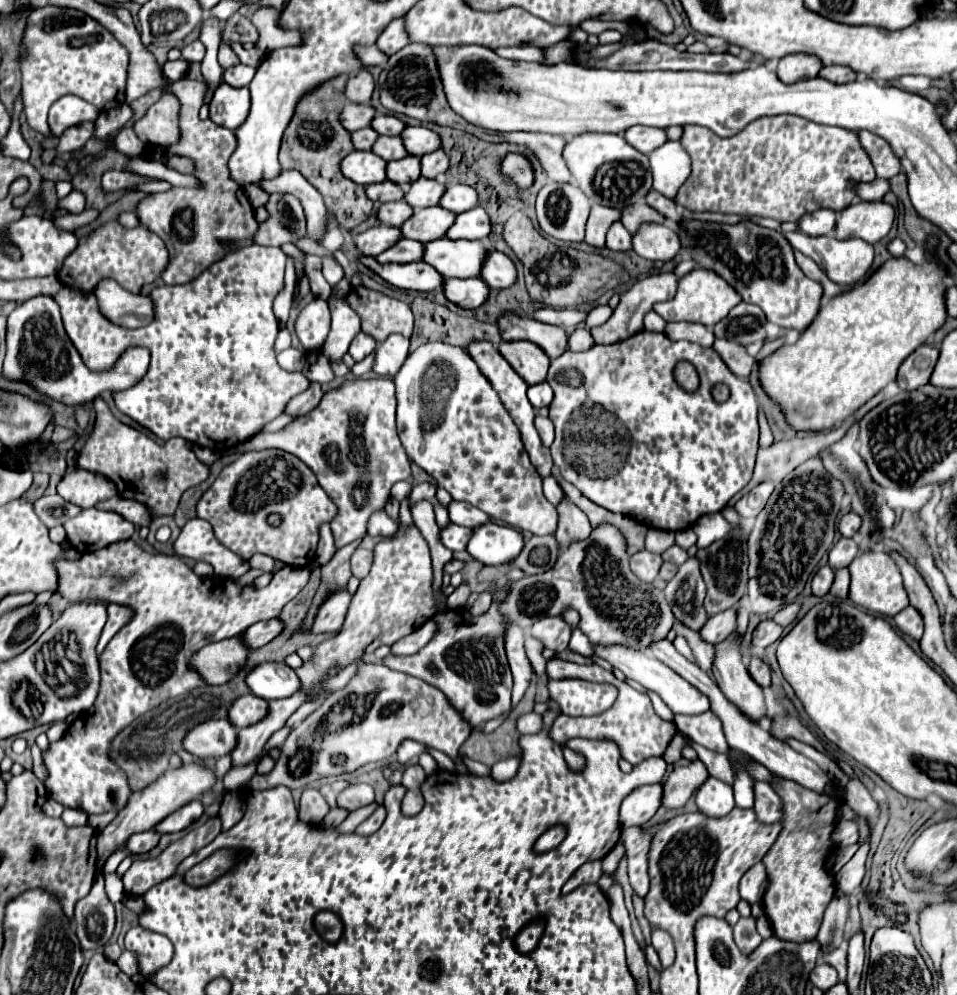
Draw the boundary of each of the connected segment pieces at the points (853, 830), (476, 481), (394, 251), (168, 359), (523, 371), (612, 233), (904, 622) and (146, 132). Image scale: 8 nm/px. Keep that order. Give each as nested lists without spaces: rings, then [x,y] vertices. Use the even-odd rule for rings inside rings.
[[[840,819],[832,831],[832,841],[836,845],[852,845],[858,841],[858,825],[854,821]]]
[[[426,343],[408,355],[394,383],[398,399],[396,423],[404,449],[416,465],[428,471],[434,481],[452,495],[452,499],[468,501],[488,513],[491,519],[532,535],[550,535],[556,531],[556,507],[544,499],[540,487],[542,477],[528,459],[518,427],[512,423],[496,391],[466,351],[446,343]]]
[[[400,239],[396,245],[380,253],[376,259],[380,263],[412,263],[422,257],[424,245],[414,241],[414,239]]]
[[[248,245],[230,251],[192,283],[154,289],[150,296],[155,300],[155,319],[140,329],[124,329],[104,319],[98,311],[94,293],[64,287],[56,293],[56,303],[60,305],[64,329],[70,341],[92,371],[110,369],[130,345],[144,345],[150,349],[152,363],[146,377],[128,391],[114,393],[116,407],[124,415],[132,417],[164,441],[170,437],[182,437],[222,455],[228,445],[232,449],[254,437],[266,423],[284,413],[284,407],[292,397],[310,387],[310,381],[302,373],[280,369],[274,353],[278,321],[272,311],[272,301],[284,285],[284,269],[286,255],[280,247]]]
[[[502,341],[498,345],[500,355],[514,367],[514,371],[528,383],[540,383],[546,379],[550,359],[532,341]]]
[[[614,223],[606,235],[606,245],[612,251],[632,251],[632,235],[622,223]]]
[[[906,607],[904,611],[900,611],[900,613],[894,617],[894,623],[898,625],[898,629],[900,629],[904,635],[920,641],[920,635],[924,633],[924,625],[922,625],[922,617],[918,615],[918,611],[916,611],[914,607]]]
[[[162,93],[160,101],[156,101],[142,119],[134,123],[136,135],[140,135],[140,141],[144,145],[172,145],[178,141],[178,101]]]

